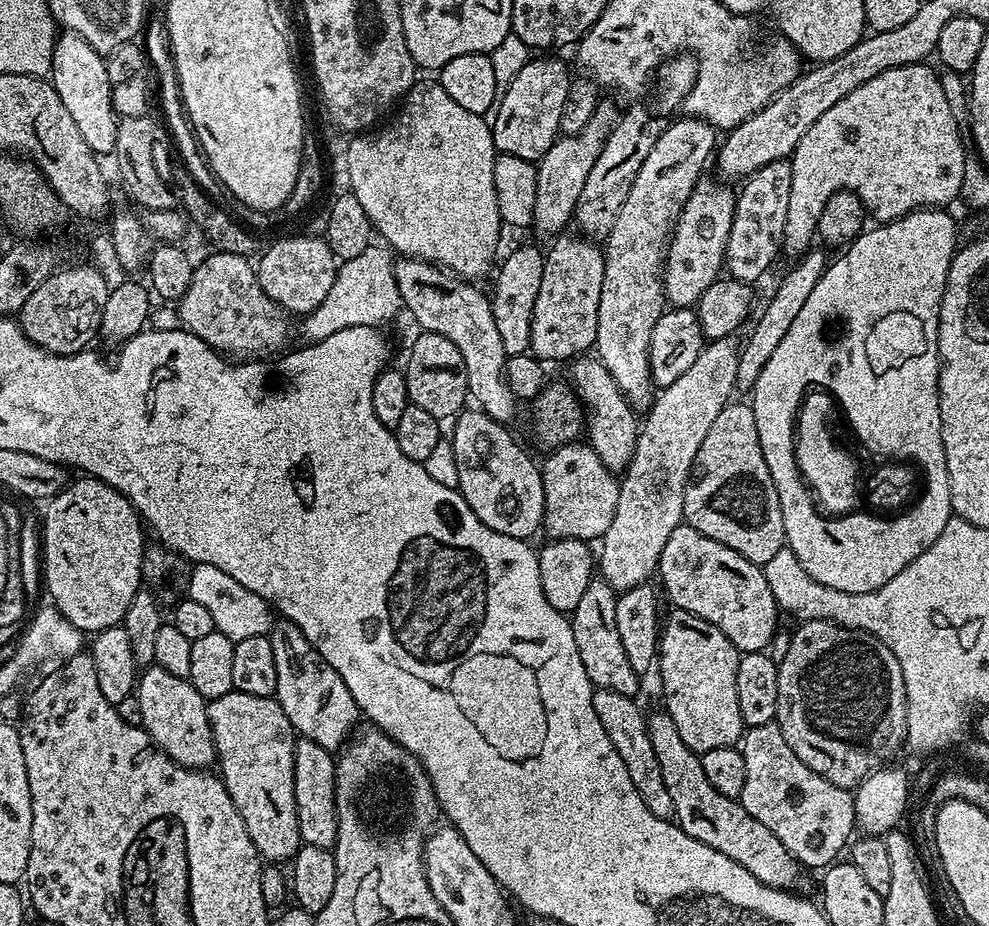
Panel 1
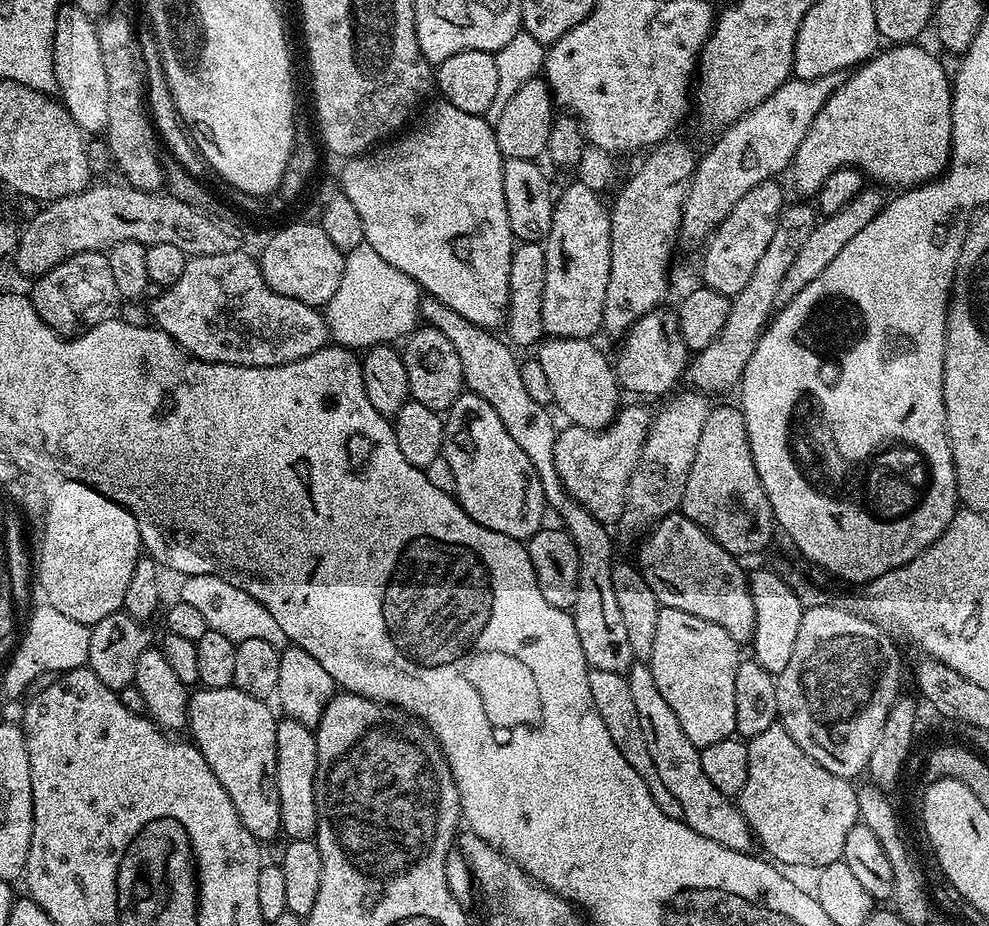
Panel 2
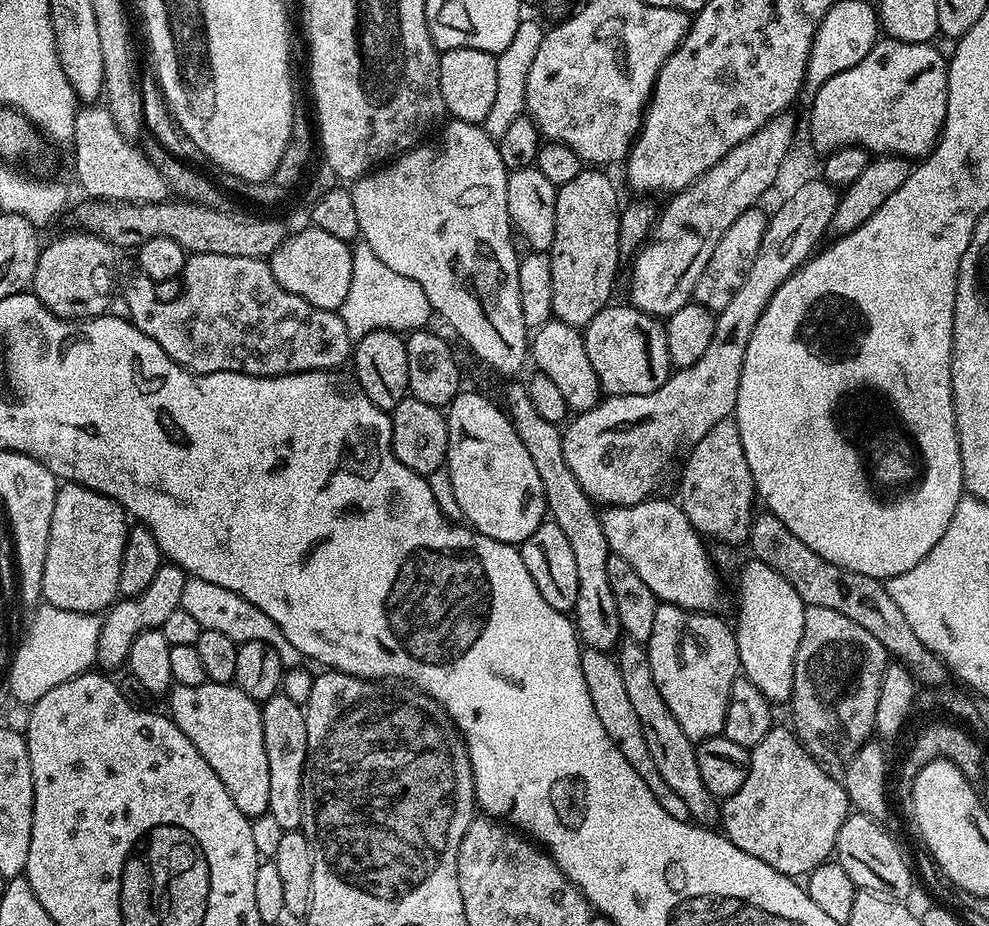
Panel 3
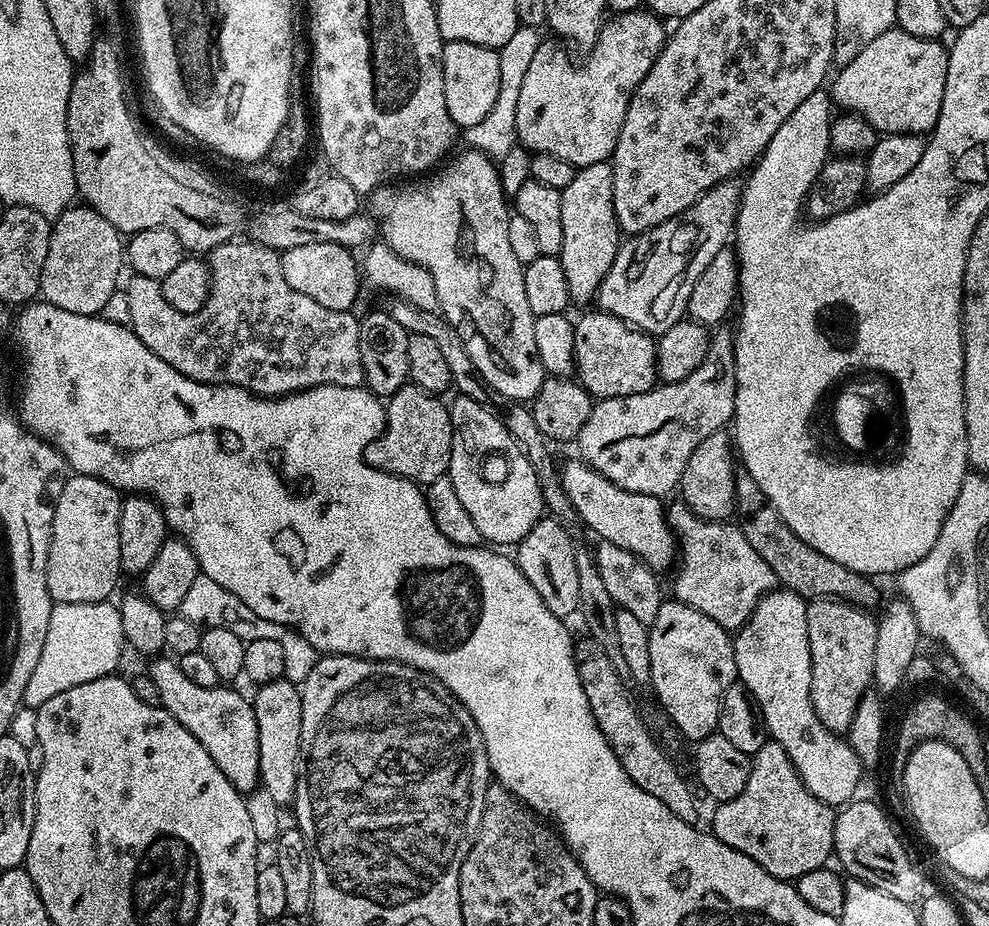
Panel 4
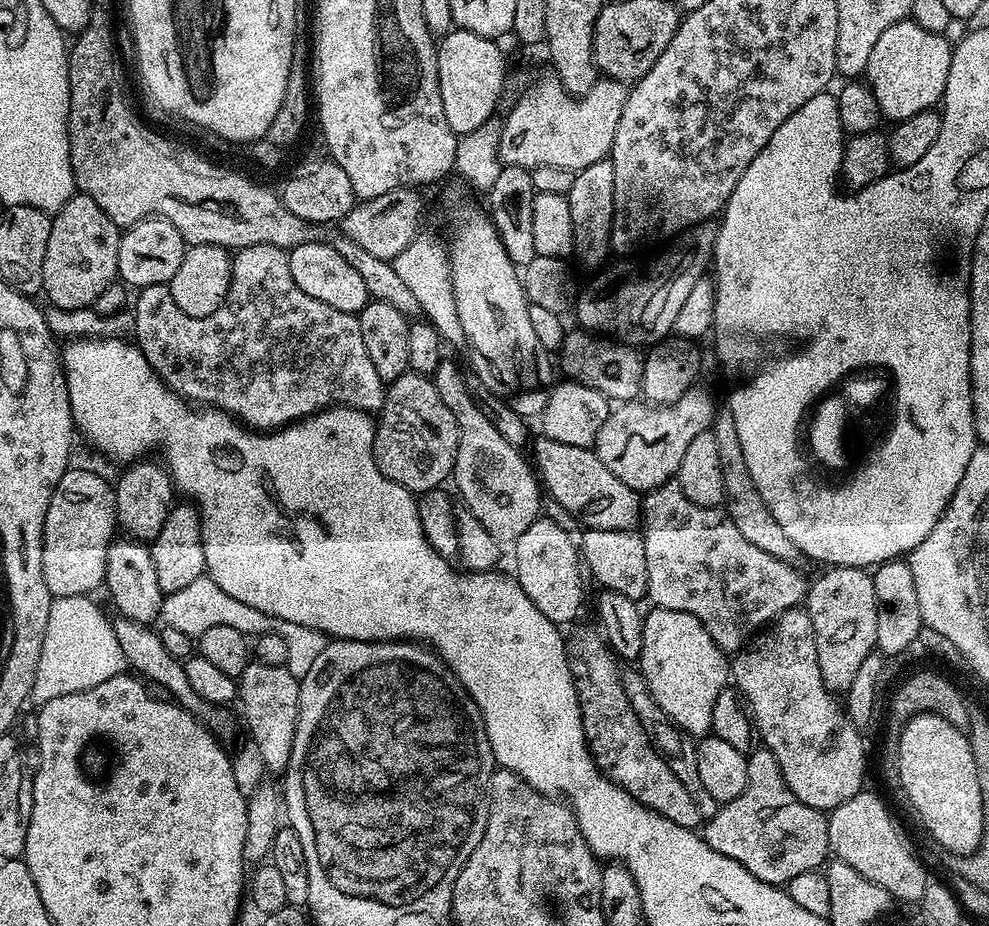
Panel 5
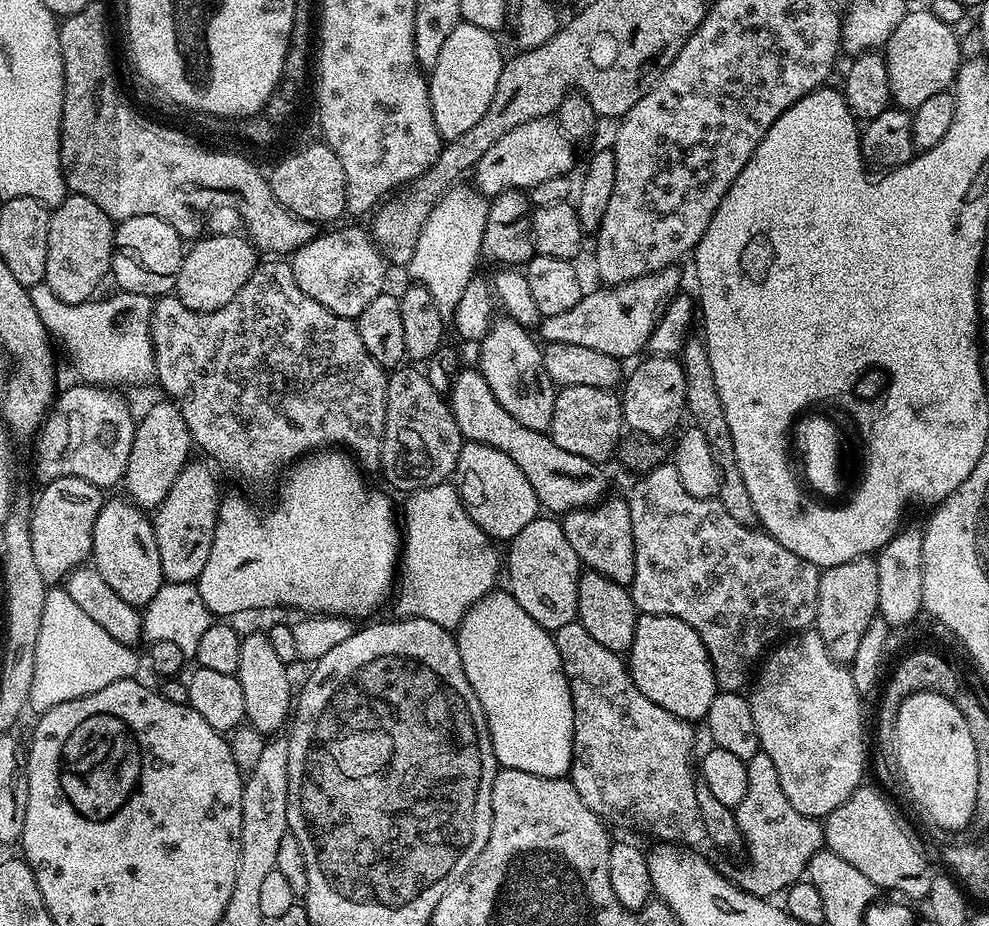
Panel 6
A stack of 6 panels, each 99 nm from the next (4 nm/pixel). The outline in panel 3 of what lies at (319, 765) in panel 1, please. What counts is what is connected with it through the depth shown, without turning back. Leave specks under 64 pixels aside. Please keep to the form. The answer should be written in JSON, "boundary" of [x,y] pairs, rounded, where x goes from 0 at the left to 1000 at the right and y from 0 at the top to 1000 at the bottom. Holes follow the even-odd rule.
{"boundary":[[[280,749],[266,757],[265,793],[269,801],[269,827],[273,827],[273,870],[270,880],[283,898],[298,898],[306,891],[305,836],[311,807],[309,806],[309,775],[304,761],[292,752]]]}

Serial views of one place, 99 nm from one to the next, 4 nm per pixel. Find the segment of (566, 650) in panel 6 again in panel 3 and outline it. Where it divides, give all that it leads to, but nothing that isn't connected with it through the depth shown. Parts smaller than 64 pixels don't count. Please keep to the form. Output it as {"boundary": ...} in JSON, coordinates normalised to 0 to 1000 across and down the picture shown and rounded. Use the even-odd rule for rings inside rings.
{"boundary":[[[590,700],[586,706],[586,718],[588,719],[588,732],[593,732],[593,745],[597,745],[597,758],[601,758],[601,767],[605,775],[609,779],[609,785],[613,787],[613,793],[617,793],[617,801],[629,810],[629,819],[641,827],[645,840],[657,849],[657,857],[665,862],[665,870],[673,875],[673,879],[678,879],[687,886],[696,886],[696,871],[677,849],[665,836],[665,827],[661,827],[661,819],[657,819],[657,806],[653,806],[653,796],[649,793],[649,780],[645,775],[645,770],[637,758],[633,749],[633,741],[629,737],[629,724],[625,724],[623,708],[619,704],[610,704],[600,700]]]}

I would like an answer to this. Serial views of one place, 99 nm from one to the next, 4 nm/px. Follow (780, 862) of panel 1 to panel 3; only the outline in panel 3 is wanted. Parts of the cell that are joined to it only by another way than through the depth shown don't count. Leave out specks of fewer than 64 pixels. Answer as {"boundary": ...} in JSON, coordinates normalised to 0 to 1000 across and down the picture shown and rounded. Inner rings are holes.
{"boundary":[[[642,693],[628,694],[623,714],[625,724],[629,724],[633,749],[649,780],[649,793],[653,796],[653,806],[657,806],[657,819],[661,819],[665,836],[669,836],[673,849],[677,849],[677,853],[681,853],[681,857],[686,857],[686,862],[694,866],[697,882],[701,887],[712,892],[719,891],[726,881],[725,861],[720,860],[718,853],[714,853],[706,836],[704,803],[698,797],[694,797],[694,793],[690,793],[690,784],[686,784],[681,771],[677,771],[677,762],[673,762],[669,749],[665,749],[665,741],[661,741],[661,727],[657,725],[654,699]]]}

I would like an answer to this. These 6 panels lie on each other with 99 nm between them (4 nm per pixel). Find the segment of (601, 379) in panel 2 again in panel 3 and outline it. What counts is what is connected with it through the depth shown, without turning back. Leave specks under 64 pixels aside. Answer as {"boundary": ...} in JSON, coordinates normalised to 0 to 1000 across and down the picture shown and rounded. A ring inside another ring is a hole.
{"boundary":[[[561,343],[552,347],[547,354],[541,355],[537,360],[536,389],[537,392],[542,392],[541,396],[544,401],[552,404],[552,408],[556,408],[556,413],[560,413],[560,417],[564,417],[564,422],[568,424],[568,430],[572,430],[574,440],[579,446],[592,445],[600,441],[602,436],[607,435],[609,424],[605,413],[605,404],[601,404],[601,395],[597,395],[597,386],[593,382],[593,369],[587,355]]]}

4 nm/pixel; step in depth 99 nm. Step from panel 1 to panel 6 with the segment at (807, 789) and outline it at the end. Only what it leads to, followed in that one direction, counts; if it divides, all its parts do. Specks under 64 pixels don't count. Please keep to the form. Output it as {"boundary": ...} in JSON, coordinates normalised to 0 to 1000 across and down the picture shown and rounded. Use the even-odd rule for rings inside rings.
{"boundary":[[[766,811],[754,824],[754,862],[742,875],[754,920],[756,916],[754,959],[763,968],[781,970],[816,943],[819,927],[834,915],[833,895],[826,882],[807,879],[799,870],[799,862],[795,862],[791,844],[787,844],[787,832],[783,832],[783,823],[775,813]]]}

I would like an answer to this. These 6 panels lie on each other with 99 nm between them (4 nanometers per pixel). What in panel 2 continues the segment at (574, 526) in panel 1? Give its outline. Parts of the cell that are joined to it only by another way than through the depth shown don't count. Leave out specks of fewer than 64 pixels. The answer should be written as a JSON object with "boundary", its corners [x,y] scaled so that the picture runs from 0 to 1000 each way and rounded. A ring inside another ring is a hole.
{"boundary":[[[639,436],[636,441],[635,437],[628,440],[619,456],[606,467],[593,464],[583,458],[573,460],[574,462],[567,461],[563,465],[560,477],[560,503],[564,503],[564,516],[568,518],[574,532],[612,568],[622,567],[631,553],[635,522],[641,512],[641,503],[645,503],[645,495],[649,490],[649,482],[653,477],[660,452],[658,444],[655,446],[649,437]]]}

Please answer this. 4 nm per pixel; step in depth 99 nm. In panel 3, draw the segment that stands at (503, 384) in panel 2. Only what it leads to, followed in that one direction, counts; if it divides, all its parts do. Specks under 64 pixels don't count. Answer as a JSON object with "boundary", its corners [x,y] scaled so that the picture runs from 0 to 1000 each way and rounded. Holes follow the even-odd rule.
{"boundary":[[[529,414],[516,416],[510,428],[514,431],[514,451],[518,455],[524,473],[528,473],[528,482],[532,482],[532,487],[544,508],[544,516],[548,516],[553,556],[557,565],[567,570],[568,577],[572,577],[580,598],[580,608],[584,614],[584,646],[580,658],[583,688],[590,700],[619,704],[628,694],[629,684],[625,654],[621,654],[621,641],[617,637],[617,620],[613,620],[613,607],[617,597],[613,577],[609,577],[607,553],[593,529],[584,525],[584,516],[580,516],[576,503],[572,503],[572,490],[568,490],[570,469],[567,459],[552,456],[552,451],[540,443],[540,434],[536,434],[536,425]]]}

